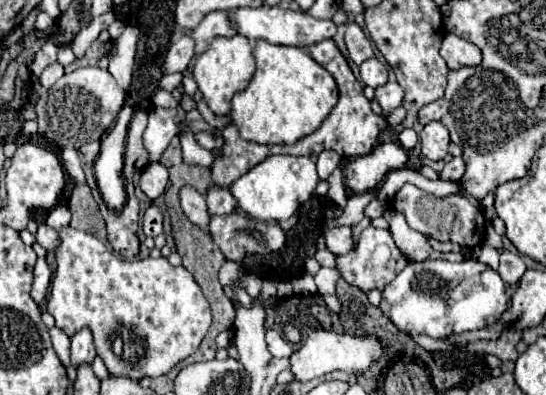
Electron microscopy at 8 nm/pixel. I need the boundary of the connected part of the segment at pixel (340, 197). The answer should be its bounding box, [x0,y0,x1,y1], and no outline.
[328,169,348,205]

